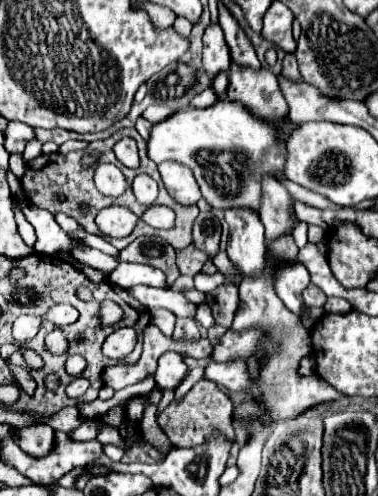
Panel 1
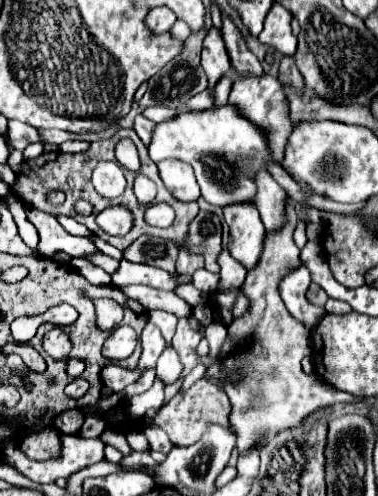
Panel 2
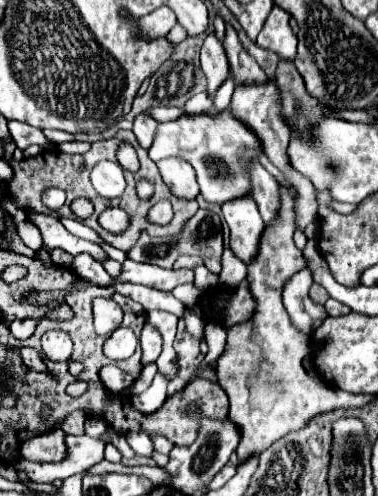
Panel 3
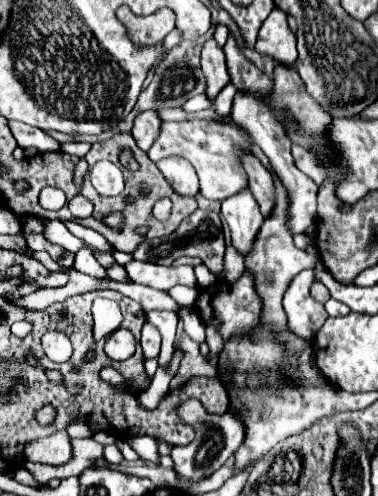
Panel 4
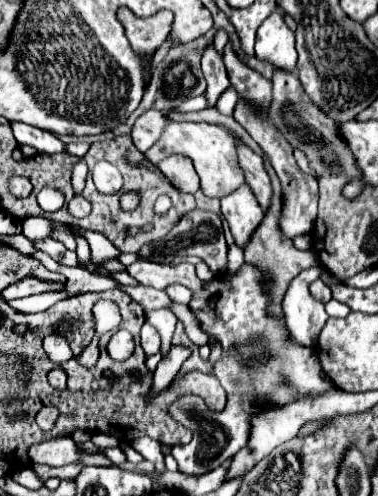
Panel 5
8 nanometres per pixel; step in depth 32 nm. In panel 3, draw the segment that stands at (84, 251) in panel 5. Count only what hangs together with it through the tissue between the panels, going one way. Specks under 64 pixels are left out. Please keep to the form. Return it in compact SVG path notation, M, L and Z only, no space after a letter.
M86 253L74 257L72 268L76 271L75 273L88 278L98 286L107 286L112 281L112 278L105 271L102 264Z

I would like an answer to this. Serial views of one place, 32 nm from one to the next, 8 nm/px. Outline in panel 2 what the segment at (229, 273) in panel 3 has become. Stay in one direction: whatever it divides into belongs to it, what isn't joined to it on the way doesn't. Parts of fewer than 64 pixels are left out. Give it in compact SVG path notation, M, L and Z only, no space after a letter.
M222 250L220 256L218 256L218 266L220 266L220 286L222 288L240 288L240 284L244 282L244 276L246 276L246 270L242 268L242 264L238 264L230 254L228 250Z

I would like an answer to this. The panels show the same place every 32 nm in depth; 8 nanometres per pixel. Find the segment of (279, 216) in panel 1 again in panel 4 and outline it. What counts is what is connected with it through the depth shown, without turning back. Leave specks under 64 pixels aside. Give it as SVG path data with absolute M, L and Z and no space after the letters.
M244 156L244 170L248 172L248 186L250 186L250 192L252 196L256 198L258 206L260 206L260 212L264 218L268 218L268 212L272 212L272 204L276 202L274 196L274 178L272 174L260 164L260 160L256 156Z

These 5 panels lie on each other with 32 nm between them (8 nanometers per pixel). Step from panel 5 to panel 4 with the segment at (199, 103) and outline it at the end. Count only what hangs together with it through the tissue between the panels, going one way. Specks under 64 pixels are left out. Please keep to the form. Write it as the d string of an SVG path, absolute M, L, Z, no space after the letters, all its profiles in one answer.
M200 94L200 96L190 98L182 108L184 108L186 112L200 112L200 110L206 110L206 108L210 108L210 106L212 106L212 100L208 102L208 96L206 96L206 94Z

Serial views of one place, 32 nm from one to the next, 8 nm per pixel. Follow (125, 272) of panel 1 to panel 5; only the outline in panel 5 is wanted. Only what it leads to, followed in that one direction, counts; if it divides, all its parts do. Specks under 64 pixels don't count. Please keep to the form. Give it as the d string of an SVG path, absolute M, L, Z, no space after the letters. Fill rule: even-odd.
M142 260L142 262L134 262L130 266L126 266L126 272L140 284L144 286L152 286L156 290L166 290L170 284L184 284L186 288L190 288L194 292L192 296L192 302L190 302L190 310L196 314L202 330L206 334L212 334L220 340L222 344L222 356L220 360L216 362L214 366L214 374L224 386L224 390L228 392L228 404L222 412L212 412L204 406L204 402L198 398L198 396L182 396L178 398L172 406L170 406L170 414L186 428L190 428L194 432L194 438L190 444L186 446L174 446L172 448L172 456L178 464L178 470L186 476L202 476L206 472L212 472L214 468L222 466L228 458L232 458L246 442L248 442L248 432L250 432L250 418L256 416L262 406L266 402L274 402L274 404L288 404L288 402L294 402L296 398L302 398L310 392L326 392L326 390L332 390L332 382L328 380L328 376L324 376L320 364L318 364L318 358L312 348L296 346L292 340L290 340L290 334L286 330L286 324L272 318L268 314L268 296L264 294L264 282L262 282L262 274L260 270L256 270L254 266L248 266L244 264L242 270L238 274L234 274L232 278L228 276L216 276L212 280L212 284L204 284L198 280L196 272L194 272L194 266L188 264L188 262L182 262L178 266L174 264L158 264L158 262L148 262L148 260ZM254 342L264 342L272 348L274 356L268 360L268 364L260 364L256 368L244 368L240 364L240 356L238 356L238 346L244 346L244 344L254 344Z

